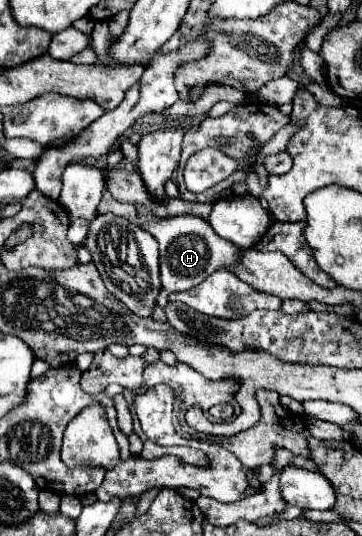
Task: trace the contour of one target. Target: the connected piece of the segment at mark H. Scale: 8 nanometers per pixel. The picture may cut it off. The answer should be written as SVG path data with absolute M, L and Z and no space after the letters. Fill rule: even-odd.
M137 205L137 217L143 225L145 231L149 231L157 243L159 243L159 255L161 255L161 281L163 281L163 289L159 295L157 305L165 307L167 305L167 295L175 293L175 291L185 291L185 289L193 289L199 283L203 283L211 273L219 271L219 269L227 269L239 263L239 253L241 249L219 237L211 225L195 215L177 215L177 217L157 217L153 215L153 211L145 205Z

